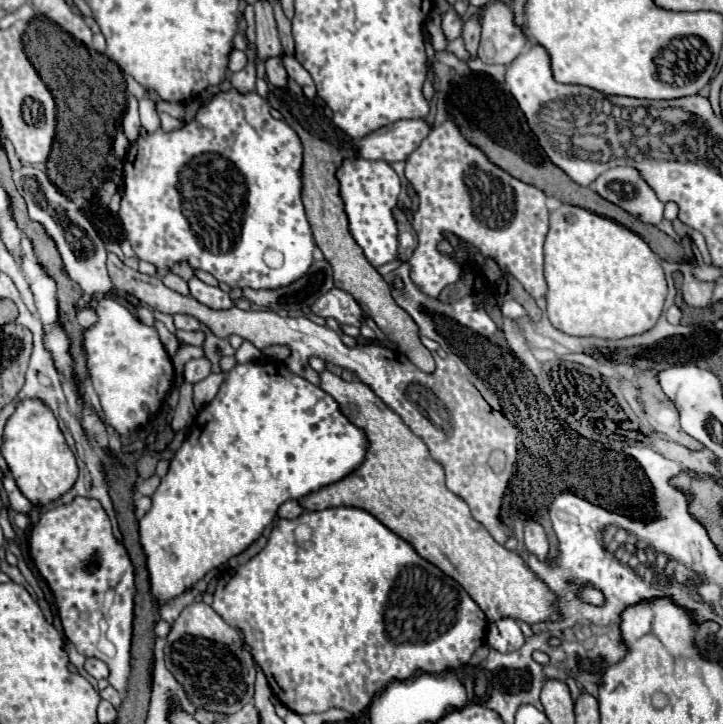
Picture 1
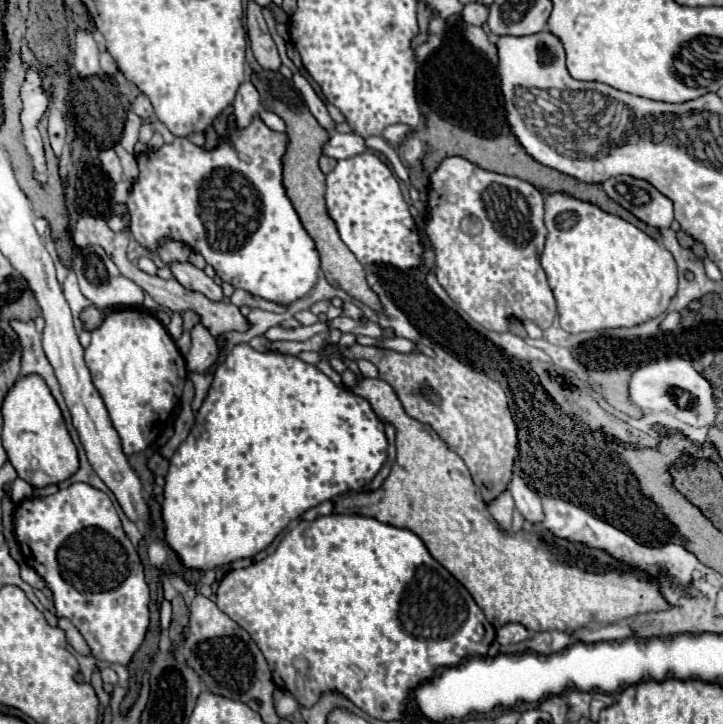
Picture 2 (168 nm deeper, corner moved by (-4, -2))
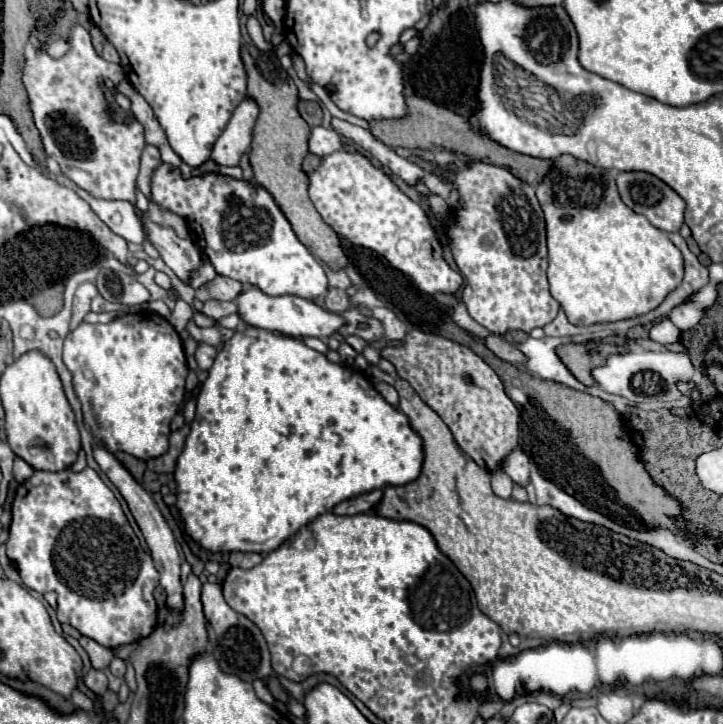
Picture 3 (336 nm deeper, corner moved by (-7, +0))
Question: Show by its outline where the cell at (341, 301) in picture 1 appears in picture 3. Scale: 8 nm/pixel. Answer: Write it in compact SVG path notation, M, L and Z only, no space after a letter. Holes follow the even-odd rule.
M330 288L326 298L324 298L324 306L330 312L348 312L350 310L348 294L344 290L340 290L340 288Z

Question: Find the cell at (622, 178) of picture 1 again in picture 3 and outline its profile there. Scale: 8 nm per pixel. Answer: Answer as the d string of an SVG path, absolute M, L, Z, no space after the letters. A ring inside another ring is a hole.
M620 172L618 174L618 190L622 196L622 202L630 206L634 212L644 214L650 224L664 232L678 232L684 224L684 200L660 178L648 172Z

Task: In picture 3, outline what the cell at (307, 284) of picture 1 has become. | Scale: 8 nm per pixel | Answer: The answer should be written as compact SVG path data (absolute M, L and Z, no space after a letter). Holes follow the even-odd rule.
M216 276L214 280L200 286L198 290L200 290L198 300L202 300L202 302L206 302L206 300L234 300L242 292L242 284L232 278L226 278L226 276Z

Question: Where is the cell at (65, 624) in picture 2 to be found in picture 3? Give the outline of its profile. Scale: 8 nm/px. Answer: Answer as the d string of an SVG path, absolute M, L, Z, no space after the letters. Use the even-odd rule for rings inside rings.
M86 636L80 638L80 644L82 644L82 648L88 652L88 656L90 656L90 660L92 660L92 666L94 666L96 670L104 670L104 668L110 664L110 660L114 658L114 652L112 652L110 648L106 648L106 646L102 646L102 644L86 638Z

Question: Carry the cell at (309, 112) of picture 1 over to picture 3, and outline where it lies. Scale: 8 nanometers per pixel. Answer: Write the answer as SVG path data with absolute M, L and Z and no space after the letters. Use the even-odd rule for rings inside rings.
M242 44L242 62L248 74L248 92L246 96L252 98L260 114L256 118L254 130L252 130L252 144L250 144L250 166L254 172L254 182L262 188L266 188L274 202L280 206L284 216L288 218L294 234L298 240L322 262L330 264L332 268L344 268L348 264L348 258L340 246L340 240L336 232L320 218L316 208L312 206L308 198L308 176L300 168L304 156L308 154L308 134L310 128L302 120L302 116L296 110L298 102L298 90L288 76L288 72L280 66L276 52L260 52L250 44Z

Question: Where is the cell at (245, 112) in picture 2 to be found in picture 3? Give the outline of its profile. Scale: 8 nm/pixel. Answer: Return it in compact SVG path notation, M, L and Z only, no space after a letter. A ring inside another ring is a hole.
M244 98L240 106L234 110L230 124L216 140L212 148L212 160L218 166L238 166L242 154L250 146L252 128L258 116L258 106L254 100Z

